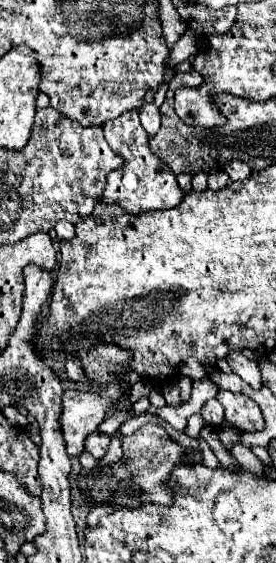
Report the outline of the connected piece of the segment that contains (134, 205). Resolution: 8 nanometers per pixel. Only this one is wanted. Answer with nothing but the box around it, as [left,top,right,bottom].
[100,111,184,213]

